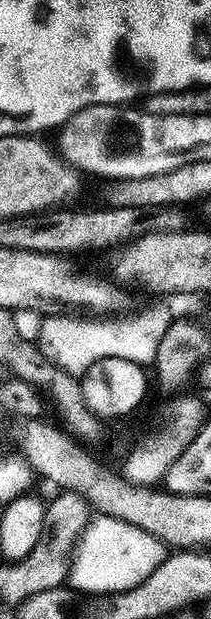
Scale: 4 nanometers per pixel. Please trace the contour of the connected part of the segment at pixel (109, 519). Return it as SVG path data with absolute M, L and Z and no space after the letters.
M96 515L83 531L83 536L75 549L69 573L69 584L78 593L127 591L137 586L137 583L135 583L135 572L139 572L139 576L143 576L143 572L148 572L149 575L153 574L164 560L164 557L165 546L153 534L149 534L124 520L118 520L112 516Z

